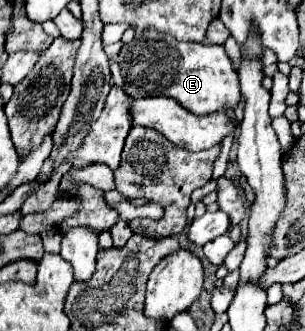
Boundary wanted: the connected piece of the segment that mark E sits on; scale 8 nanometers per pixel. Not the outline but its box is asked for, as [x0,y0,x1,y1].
[110,29,240,115]

